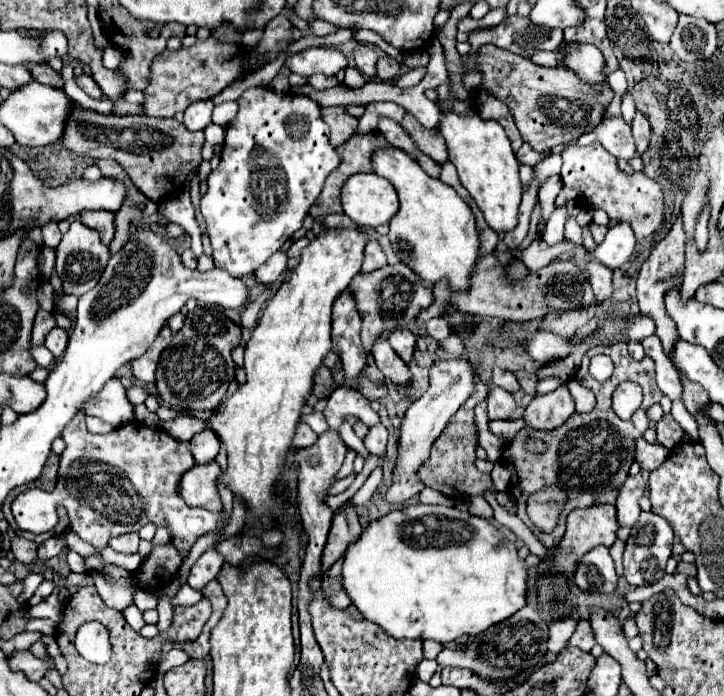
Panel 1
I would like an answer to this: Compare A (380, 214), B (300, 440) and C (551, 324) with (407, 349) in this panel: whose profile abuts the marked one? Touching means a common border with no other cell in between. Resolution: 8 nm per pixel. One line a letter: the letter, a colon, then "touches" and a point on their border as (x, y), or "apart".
A: apart
B: apart
C: apart

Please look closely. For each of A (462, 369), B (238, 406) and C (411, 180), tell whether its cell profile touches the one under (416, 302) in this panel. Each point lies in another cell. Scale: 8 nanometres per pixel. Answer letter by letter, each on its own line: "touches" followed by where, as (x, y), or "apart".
A: apart
B: touches (351, 280)
C: touches (416, 273)

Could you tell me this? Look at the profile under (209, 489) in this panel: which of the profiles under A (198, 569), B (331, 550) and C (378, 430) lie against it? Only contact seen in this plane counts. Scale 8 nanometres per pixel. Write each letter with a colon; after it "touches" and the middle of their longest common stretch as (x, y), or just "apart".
A: apart
B: apart
C: apart

